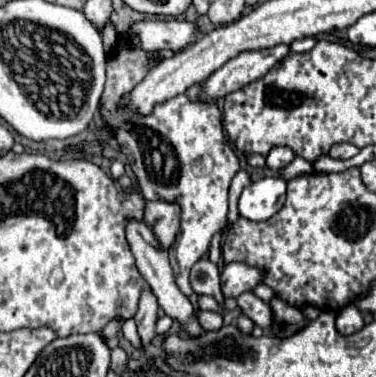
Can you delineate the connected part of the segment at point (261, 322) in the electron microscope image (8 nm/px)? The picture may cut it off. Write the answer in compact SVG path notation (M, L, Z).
M250 291L242 293L238 297L238 307L240 307L242 315L252 319L254 325L258 325L262 329L268 329L272 325L272 309L270 309L270 305L260 301L258 297L254 297Z

